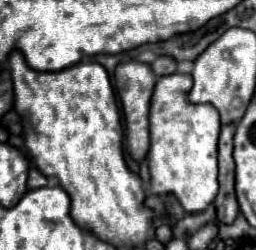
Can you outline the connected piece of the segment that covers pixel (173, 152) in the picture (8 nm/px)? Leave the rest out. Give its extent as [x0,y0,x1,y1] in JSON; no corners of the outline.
[147,75,221,213]

